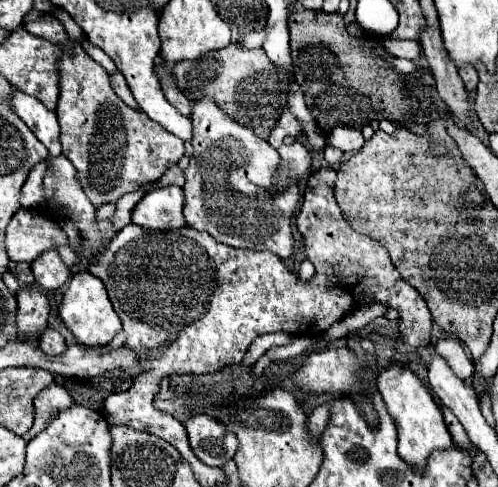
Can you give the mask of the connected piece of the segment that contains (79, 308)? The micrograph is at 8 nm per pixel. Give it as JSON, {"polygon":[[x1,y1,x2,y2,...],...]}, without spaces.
{"polygon":[[80,269,78,273,72,275,70,285,68,285,62,305,60,305,60,317,66,323,66,327,76,335,78,343,82,343,86,347,108,345,114,339,114,335,122,329,120,317,108,299,104,283,86,269]]}

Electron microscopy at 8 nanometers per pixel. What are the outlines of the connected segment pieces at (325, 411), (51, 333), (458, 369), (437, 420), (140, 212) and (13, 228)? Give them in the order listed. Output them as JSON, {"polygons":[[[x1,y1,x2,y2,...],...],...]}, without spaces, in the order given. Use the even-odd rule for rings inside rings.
{"polygons":[[[324,403,324,405,316,407,316,409,312,411,310,419,308,419,308,429,310,429,310,433,322,435,322,431,324,431,326,425,328,425,328,419,330,419,330,405]],[[48,327,44,335,40,335,40,347,44,347,44,353,48,355,60,355,66,351,66,341,56,329]],[[444,337,444,339,440,339,440,341,436,343,436,351,448,361,448,365,452,367,452,371,454,371,460,379,468,381,468,379,472,377,472,373,474,373,474,363,472,363,470,357,466,355,464,345,462,345,460,341,456,341,456,339,452,339,452,337]],[[398,363,382,369,378,375,378,391,382,393,382,397,386,401,386,409,396,423,398,453,406,463,422,469,432,451,448,449,452,445,452,437,450,437,444,417,442,417,442,409,434,401,430,389,422,383,422,379,414,371,410,371,404,365,398,365]],[[158,187,148,191,132,209,132,223,144,229,180,229,184,227,182,215,184,191,182,187]],[[18,209,6,229,6,251,10,261,32,261,44,251,58,249,68,243,60,225,48,217,40,217,30,209]]]}

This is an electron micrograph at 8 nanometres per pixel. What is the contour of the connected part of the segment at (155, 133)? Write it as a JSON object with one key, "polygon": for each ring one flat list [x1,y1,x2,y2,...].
{"polygon":[[30,9,24,17,24,27,28,33,64,49,58,63,60,97,56,107,62,129,62,153,72,161,76,177,92,205,116,203,124,193,158,181,166,169,180,161,184,141,172,137,172,133,164,131,162,125,148,119,142,111,128,107,110,87,106,69,86,55,80,43,68,37,64,25,54,15]]}

